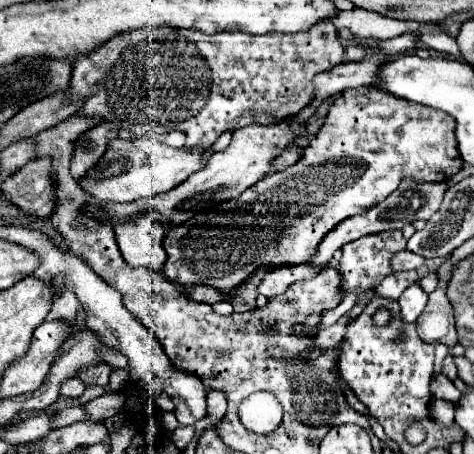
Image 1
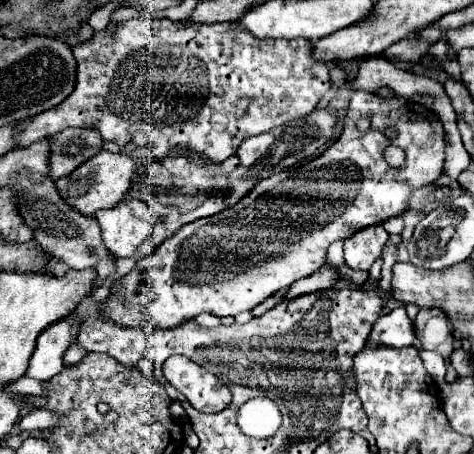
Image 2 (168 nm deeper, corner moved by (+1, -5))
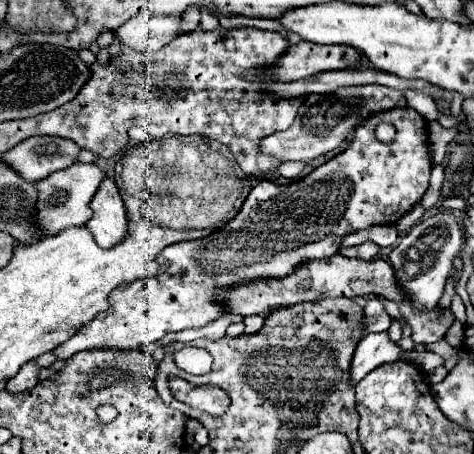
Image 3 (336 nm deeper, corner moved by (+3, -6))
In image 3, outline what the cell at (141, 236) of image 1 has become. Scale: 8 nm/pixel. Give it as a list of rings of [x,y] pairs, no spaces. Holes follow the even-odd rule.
[[[113,178],[101,182],[101,188],[93,198],[91,208],[93,208],[93,218],[89,220],[87,228],[91,230],[95,242],[101,248],[113,248],[121,240],[125,240],[129,232],[127,208]]]

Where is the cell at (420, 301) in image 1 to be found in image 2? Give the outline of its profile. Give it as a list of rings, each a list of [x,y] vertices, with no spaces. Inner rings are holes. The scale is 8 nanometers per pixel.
[[[405,307],[393,309],[389,315],[383,315],[375,321],[371,333],[369,333],[369,345],[371,347],[409,347],[415,339],[415,331],[411,325],[411,319],[407,317]]]

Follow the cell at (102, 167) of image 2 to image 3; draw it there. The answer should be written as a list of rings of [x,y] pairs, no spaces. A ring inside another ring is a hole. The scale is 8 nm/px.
[[[83,162],[71,164],[69,168],[57,170],[45,180],[39,180],[37,182],[37,190],[39,190],[37,214],[39,214],[39,224],[45,228],[45,234],[53,236],[73,226],[85,226],[85,222],[93,216],[93,210],[89,204],[103,180],[105,180],[103,168],[99,168],[97,164],[83,164]]]

